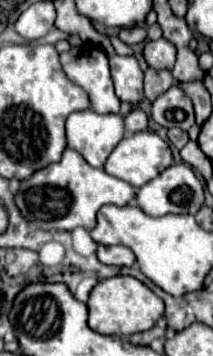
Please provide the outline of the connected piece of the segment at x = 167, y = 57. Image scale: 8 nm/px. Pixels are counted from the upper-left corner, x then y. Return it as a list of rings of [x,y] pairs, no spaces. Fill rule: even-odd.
[[[167,39],[149,41],[143,49],[143,57],[153,69],[173,69],[175,65],[175,47]]]

